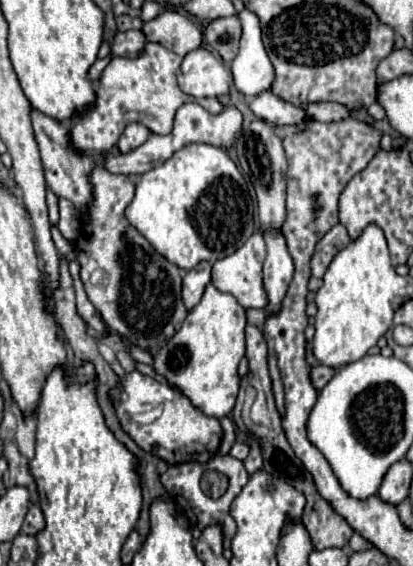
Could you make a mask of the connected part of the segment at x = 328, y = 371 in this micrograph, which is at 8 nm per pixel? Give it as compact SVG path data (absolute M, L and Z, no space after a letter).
M315 364L315 366L311 368L311 372L309 372L313 388L315 388L315 390L321 390L321 388L323 388L331 378L333 378L333 374L335 374L333 368L323 366L323 364Z

